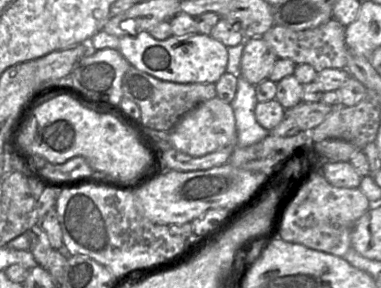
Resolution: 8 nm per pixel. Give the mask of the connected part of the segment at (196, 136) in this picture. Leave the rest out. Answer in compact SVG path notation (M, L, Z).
M217 96L194 107L169 131L169 143L174 149L200 157L213 153L236 140L235 116L230 104Z

